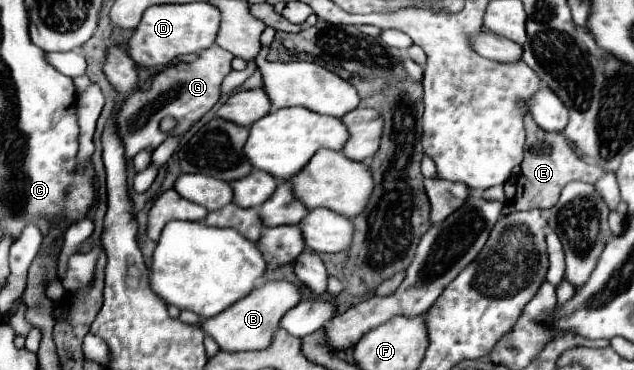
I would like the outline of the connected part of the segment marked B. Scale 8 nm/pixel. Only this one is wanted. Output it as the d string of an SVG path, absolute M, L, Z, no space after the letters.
M267 281L261 287L253 289L245 299L237 301L223 313L205 319L203 331L209 333L221 349L227 351L251 351L251 349L267 349L273 343L275 333L281 329L283 315L293 309L301 301L301 291L289 281Z

